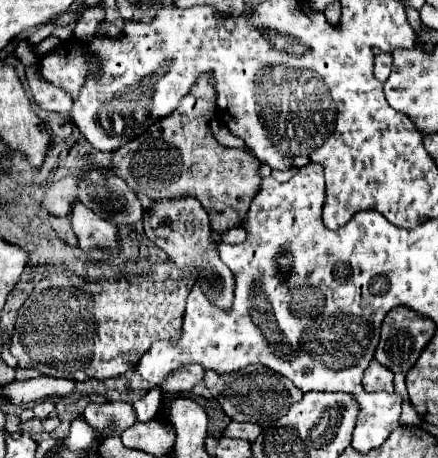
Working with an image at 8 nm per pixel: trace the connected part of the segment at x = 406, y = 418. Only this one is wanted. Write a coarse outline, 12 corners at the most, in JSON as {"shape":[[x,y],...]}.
{"shape":[[408,399],[402,401],[400,425],[422,425]]}

